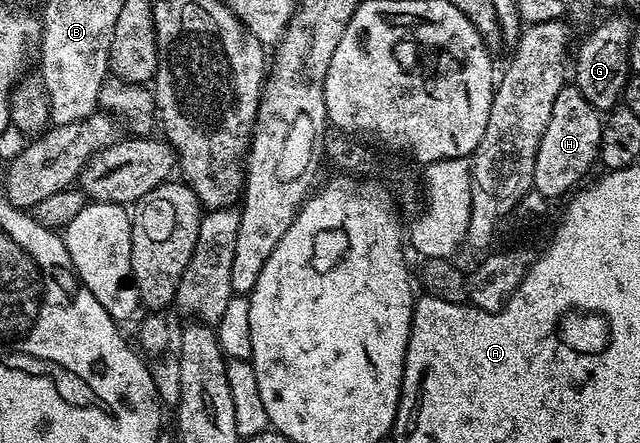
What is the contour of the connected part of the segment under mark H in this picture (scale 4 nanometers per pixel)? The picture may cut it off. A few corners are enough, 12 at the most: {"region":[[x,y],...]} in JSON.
{"region":[[564,85],[536,153],[534,192],[574,190],[598,158],[600,112]]}

